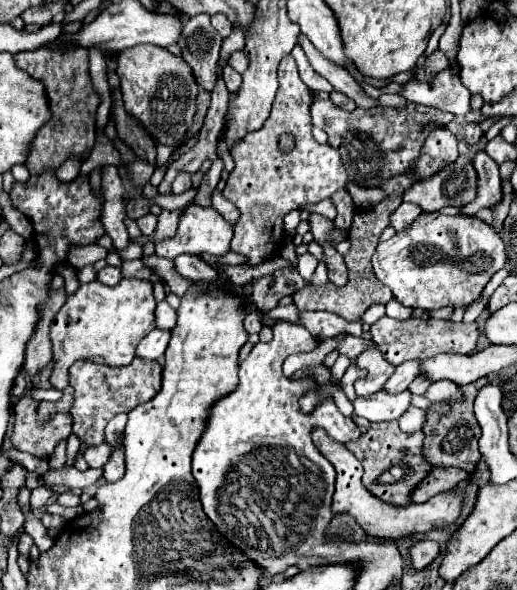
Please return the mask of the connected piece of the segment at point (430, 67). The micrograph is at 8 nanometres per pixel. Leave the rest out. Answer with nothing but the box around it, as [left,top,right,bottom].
[413,51,449,81]

